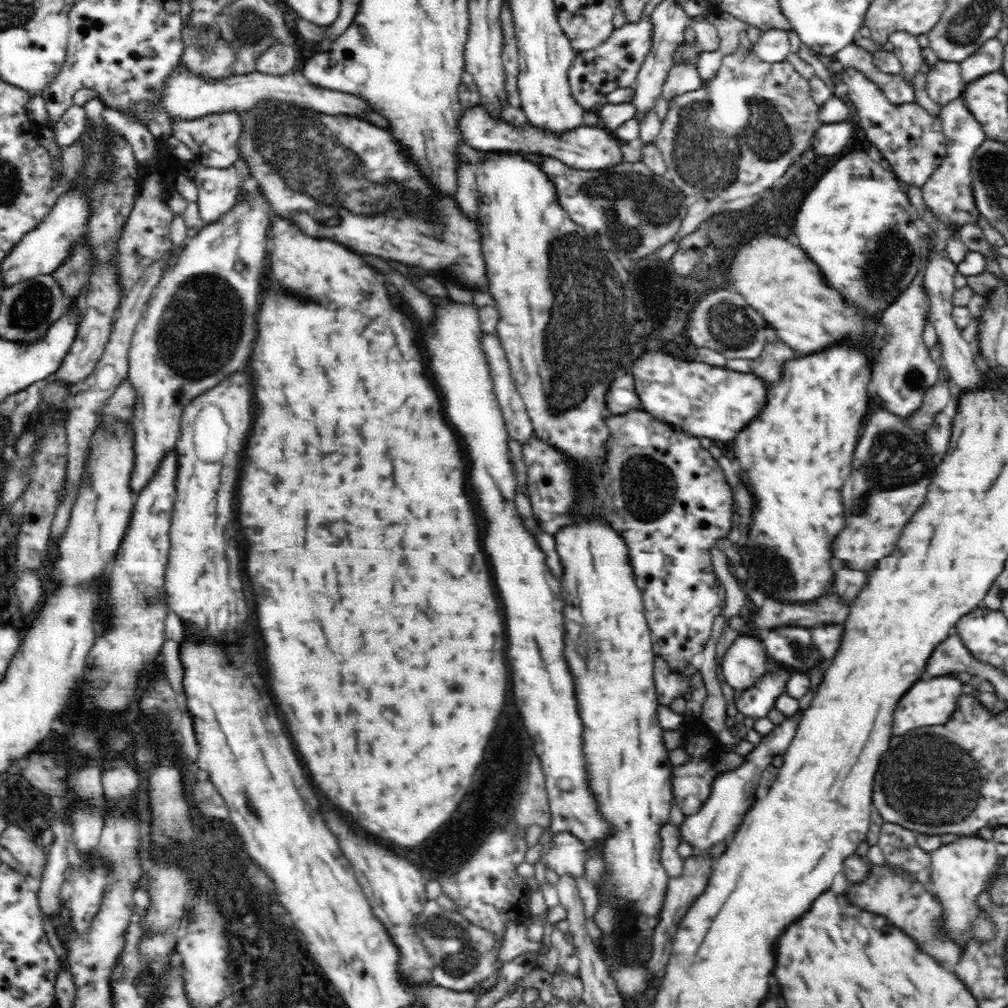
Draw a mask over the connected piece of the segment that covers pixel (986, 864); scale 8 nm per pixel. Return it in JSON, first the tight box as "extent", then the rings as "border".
{"extent":[931,835,1000,947],"border":[[[978,835],[959,836],[935,852],[931,853],[932,894],[940,899],[944,911],[944,932],[949,938],[956,939],[957,944],[966,947],[968,939],[978,939],[979,943],[987,943],[995,935],[994,924],[990,916],[975,904],[978,896],[983,896],[991,880],[1000,872],[998,862],[1000,855],[996,851],[996,841],[988,842]]]}

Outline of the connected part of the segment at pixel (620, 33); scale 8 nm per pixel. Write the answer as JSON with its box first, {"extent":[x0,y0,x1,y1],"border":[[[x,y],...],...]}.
{"extent":[569,20,651,112],"border":[[[642,20],[636,24],[624,24],[615,28],[612,34],[592,50],[577,53],[569,68],[569,87],[572,96],[585,112],[596,111],[598,104],[608,98],[608,94],[616,88],[635,86],[638,71],[644,62],[651,45],[651,24]]]}

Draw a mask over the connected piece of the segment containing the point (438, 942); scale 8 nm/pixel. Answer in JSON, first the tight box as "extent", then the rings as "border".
{"extent":[411,901,501,991],"border":[[[426,901],[422,910],[414,915],[411,927],[426,955],[432,959],[431,980],[435,985],[466,991],[472,985],[498,975],[501,964],[497,957],[501,948],[496,945],[493,934],[470,924],[457,911],[443,909],[435,901]]]}

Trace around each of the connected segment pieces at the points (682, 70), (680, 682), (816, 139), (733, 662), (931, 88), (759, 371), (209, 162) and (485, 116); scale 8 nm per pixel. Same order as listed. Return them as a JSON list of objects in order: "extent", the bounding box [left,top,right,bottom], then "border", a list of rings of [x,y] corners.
[{"extent":[662,61,702,101],"border":[[[680,61],[668,72],[662,95],[664,95],[664,99],[669,101],[679,94],[698,90],[702,85],[702,78],[696,62]]]},{"extent":[653,656,693,706],"border":[[[655,656],[653,681],[654,684],[656,684],[657,700],[662,706],[669,706],[673,698],[683,696],[683,692],[686,688],[689,687],[690,690],[693,688],[689,686],[687,672],[672,672],[659,656]]]},{"extent":[811,119,857,156],"border":[[[854,119],[845,122],[824,124],[811,140],[816,156],[834,156],[846,148],[847,142],[855,140],[857,125]]]},{"extent":[721,634,767,692],"border":[[[746,634],[740,635],[721,658],[722,678],[736,692],[750,688],[767,671],[764,645]]]},{"extent":[927,61,963,105],"border":[[[938,61],[927,72],[927,94],[941,105],[948,104],[963,92],[960,63]]]},{"extent":[750,340,794,382],"border":[[[776,340],[774,344],[768,344],[763,349],[762,356],[750,362],[750,372],[756,372],[756,376],[760,376],[766,382],[774,382],[780,376],[780,366],[794,356],[794,350],[788,348],[786,344],[782,344],[780,340]]]},{"extent":[171,112,243,169],"border":[[[224,112],[224,114],[210,114],[198,120],[176,120],[171,124],[172,135],[188,146],[192,152],[192,158],[201,166],[225,169],[239,159],[238,140],[240,140],[240,132],[243,131],[239,115]]]},{"extent":[458,105,622,171],"border":[[[481,105],[464,107],[458,123],[459,140],[468,144],[470,148],[482,152],[514,151],[551,156],[570,168],[585,171],[600,170],[622,163],[621,141],[613,133],[592,125],[579,126],[574,130],[564,132],[562,136],[558,136],[550,131],[541,131],[540,127],[533,127],[528,122],[524,126],[507,124],[503,120],[496,119],[494,115],[488,114],[488,111]]]}]

